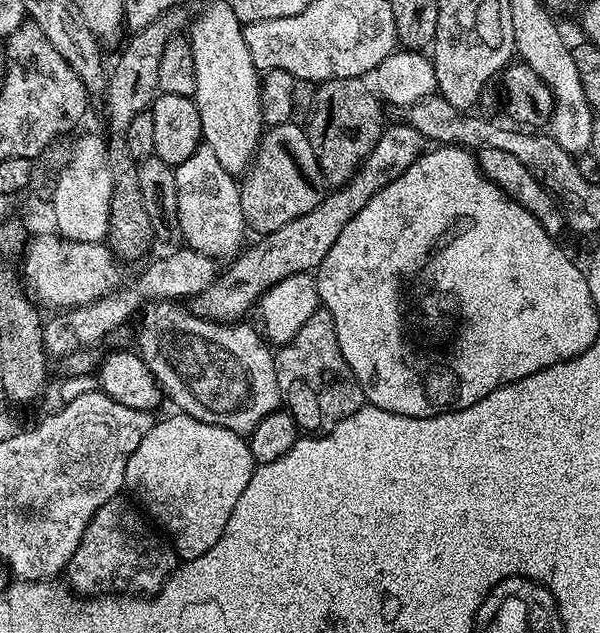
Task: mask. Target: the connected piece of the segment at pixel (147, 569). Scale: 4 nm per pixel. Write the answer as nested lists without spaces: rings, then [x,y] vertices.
[[[116,498],[105,502],[105,506],[101,506],[101,510],[93,514],[89,526],[85,526],[85,532],[73,558],[65,569],[65,577],[67,576],[68,580],[66,583],[72,592],[84,598],[104,594],[160,592],[163,583],[177,567],[175,550],[138,511],[136,512],[123,498]]]

